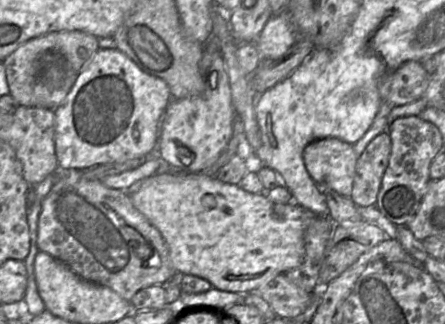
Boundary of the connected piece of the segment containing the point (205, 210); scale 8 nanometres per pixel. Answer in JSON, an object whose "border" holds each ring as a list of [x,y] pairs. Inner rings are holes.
{"border":[[[156,172],[155,174],[145,178],[142,180],[139,184],[137,184],[134,188],[129,190],[132,202],[134,206],[146,216],[146,218],[160,231],[161,235],[163,236],[164,240],[166,241],[166,244],[169,249],[170,253],[170,259],[173,264],[174,269],[176,270],[177,273],[181,274],[188,274],[188,275],[194,275],[200,278],[203,278],[207,281],[209,281],[212,285],[212,287],[223,290],[223,291],[229,291],[229,292],[234,292],[234,293],[251,293],[256,291],[258,288],[264,286],[267,284],[269,281],[274,279],[277,275],[279,274],[286,274],[288,271],[298,267],[304,258],[305,255],[305,246],[304,246],[304,232],[305,229],[307,228],[308,224],[314,220],[316,217],[328,217],[328,216],[317,216],[315,213],[312,211],[298,205],[294,200],[289,203],[278,203],[270,200],[266,193],[260,193],[260,194],[252,194],[250,192],[247,192],[243,189],[241,189],[238,185],[235,184],[228,184],[220,181],[219,179],[216,178],[216,176],[212,176],[209,174],[204,174],[204,173],[192,173],[192,172]]]}

